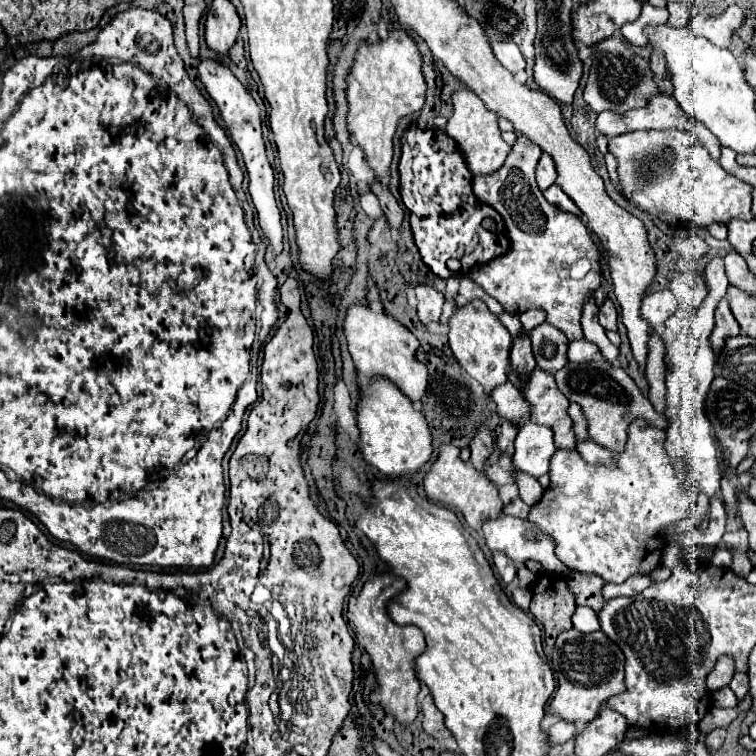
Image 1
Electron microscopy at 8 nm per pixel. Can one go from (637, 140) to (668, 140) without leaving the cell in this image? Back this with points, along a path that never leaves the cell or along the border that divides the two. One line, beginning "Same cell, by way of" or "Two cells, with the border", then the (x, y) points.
Same cell, by way of (652, 140)

